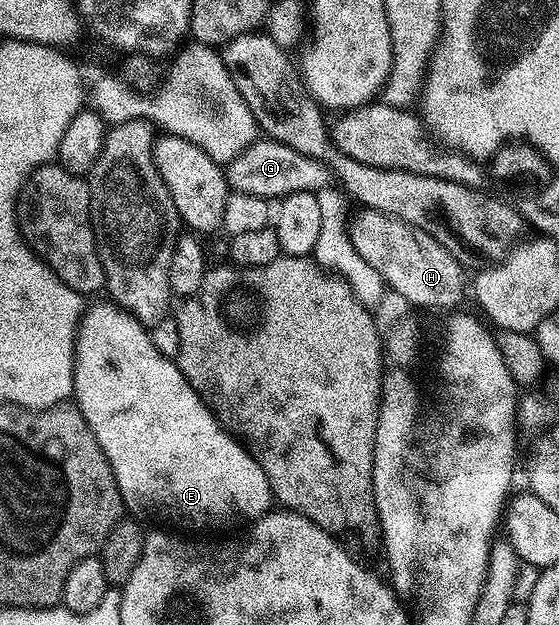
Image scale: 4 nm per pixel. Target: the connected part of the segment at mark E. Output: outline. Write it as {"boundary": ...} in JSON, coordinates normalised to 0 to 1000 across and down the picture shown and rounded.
{"boundary":[[[182,478],[175,488],[166,488],[150,496],[145,514],[138,518],[138,547],[134,549],[134,568],[131,570],[131,635],[138,656],[156,670],[177,715],[184,715],[184,728],[191,728],[191,741],[206,760],[206,773],[216,787],[216,798],[225,816],[254,814],[274,827],[290,827],[295,834],[311,834],[317,840],[340,840],[345,846],[374,846],[379,840],[424,840],[429,834],[451,837],[490,813],[492,797],[485,779],[478,773],[478,760],[470,760],[470,747],[456,741],[438,714],[424,701],[413,698],[390,675],[365,638],[351,629],[335,613],[335,606],[324,597],[311,573],[284,565],[268,539],[268,528],[242,510],[224,494]]]}

